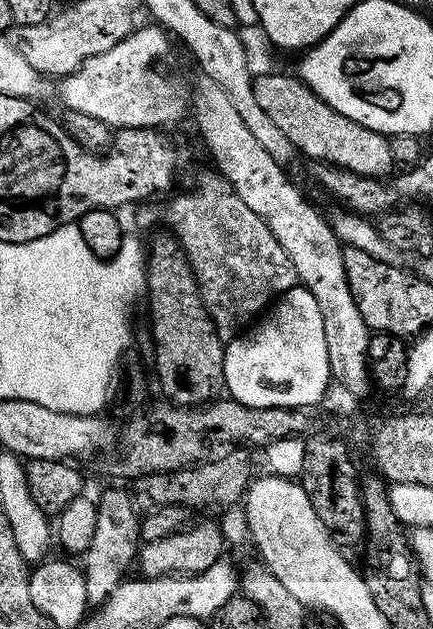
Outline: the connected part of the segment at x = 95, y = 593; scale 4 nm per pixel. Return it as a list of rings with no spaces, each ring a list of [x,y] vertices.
[[[108,490],[99,496],[97,506],[97,524],[93,539],[83,553],[82,569],[86,580],[86,596],[88,605],[92,608],[100,607],[110,596],[128,573],[128,564],[132,557],[137,557],[142,545],[140,536],[141,515],[136,514],[136,502],[128,490]]]

